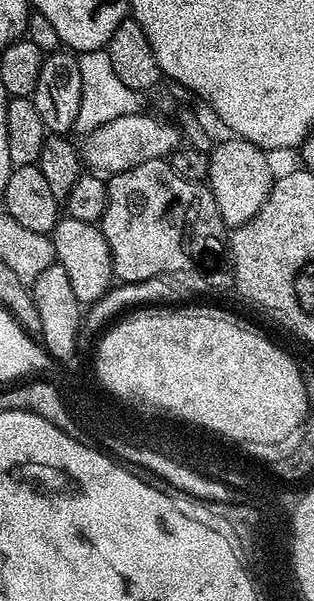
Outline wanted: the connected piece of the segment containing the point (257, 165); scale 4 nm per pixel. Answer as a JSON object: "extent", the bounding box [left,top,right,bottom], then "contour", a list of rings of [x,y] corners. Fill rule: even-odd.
{"extent":[206,137,274,229],"contour":[[[228,137],[225,143],[217,142],[212,147],[208,160],[210,173],[206,186],[218,205],[225,228],[235,229],[246,225],[262,209],[274,182],[269,156],[264,148],[239,137]]]}

